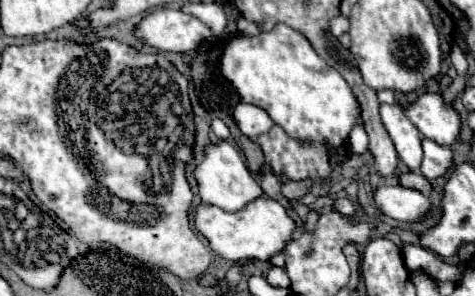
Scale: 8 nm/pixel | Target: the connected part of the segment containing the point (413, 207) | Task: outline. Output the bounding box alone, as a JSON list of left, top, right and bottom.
[375,185,431,223]

